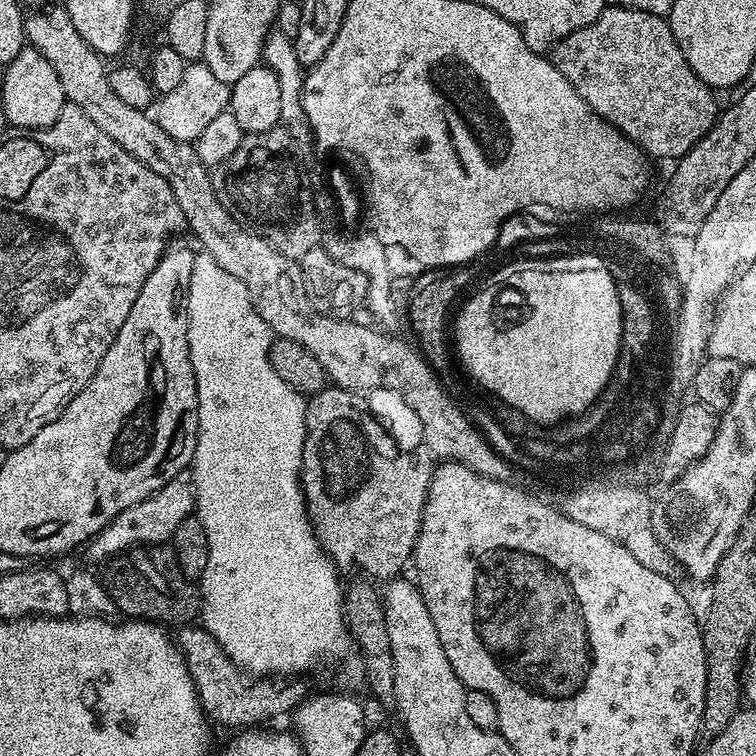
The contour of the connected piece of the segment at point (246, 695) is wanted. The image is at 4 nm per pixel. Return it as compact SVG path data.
M184 626L179 629L178 647L196 687L200 707L213 725L225 724L231 730L244 730L259 725L260 720L291 713L306 696L303 679L249 678L218 646L214 637L203 626Z

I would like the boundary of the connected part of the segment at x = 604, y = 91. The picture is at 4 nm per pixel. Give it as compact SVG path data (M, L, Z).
M615 4L606 6L593 24L559 40L551 49L550 59L592 112L597 112L607 124L614 125L649 157L677 160L684 156L709 132L720 113L713 89L702 82L686 62L667 19L649 11Z

